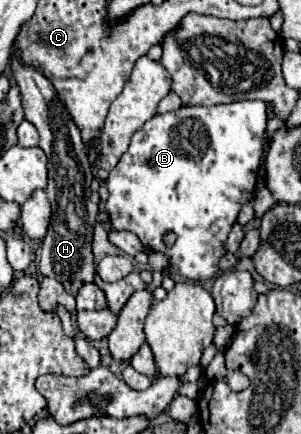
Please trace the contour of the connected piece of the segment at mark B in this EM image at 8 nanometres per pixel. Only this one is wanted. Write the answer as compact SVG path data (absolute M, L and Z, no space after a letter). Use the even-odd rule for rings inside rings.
M241 100L241 102L231 102L231 104L215 104L215 106L181 106L175 112L167 112L167 114L157 114L151 120L147 120L131 138L131 144L127 148L127 152L119 158L119 164L109 172L107 178L107 188L109 188L109 198L105 202L105 208L111 216L111 230L127 230L139 236L139 240L155 252L161 252L169 258L169 266L167 270L173 274L181 274L187 280L195 280L195 282L203 282L209 278L215 278L219 274L219 258L227 252L225 250L225 240L233 228L233 224L237 222L237 214L239 208L249 202L253 198L253 190L257 184L257 172L261 166L261 158L263 158L263 144L265 144L265 128L267 128L267 104L261 100ZM165 232L175 232L177 234L177 242L167 248L163 244L163 234Z

